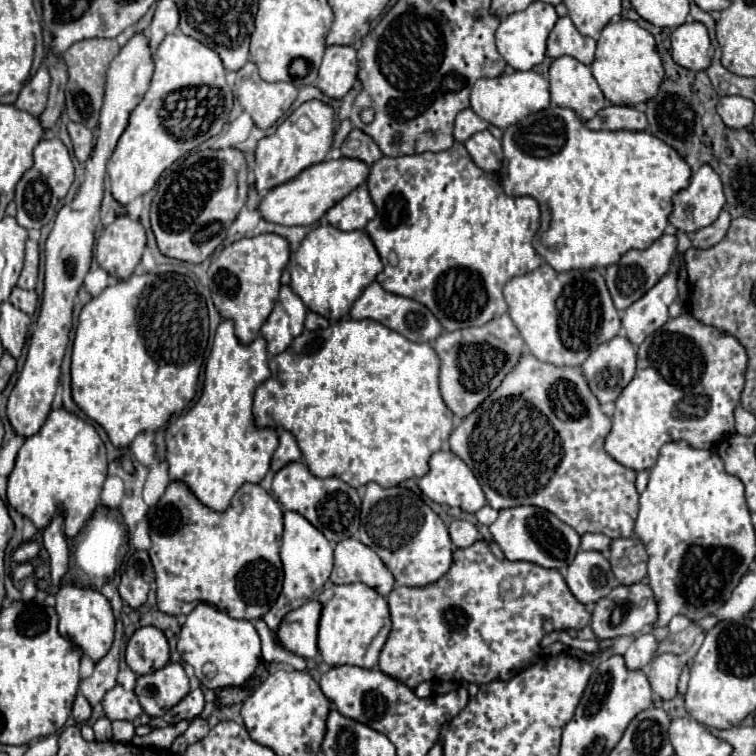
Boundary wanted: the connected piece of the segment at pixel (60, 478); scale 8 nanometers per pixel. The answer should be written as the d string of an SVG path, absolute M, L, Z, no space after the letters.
M64 406L52 408L40 432L28 436L18 450L14 470L8 476L8 502L22 516L30 518L38 530L48 526L56 512L62 510L64 534L73 538L100 504L106 476L106 448L96 428Z

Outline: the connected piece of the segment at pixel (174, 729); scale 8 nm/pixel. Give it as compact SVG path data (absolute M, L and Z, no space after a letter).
M182 720L182 722L178 722L178 724L174 724L174 726L166 726L166 728L156 728L156 730L152 730L150 734L146 734L146 736L134 736L134 744L138 744L138 746L148 746L148 748L164 748L164 750L168 750L170 746L172 746L172 742L176 740L176 736L180 736L184 730L188 728L188 722L186 720Z

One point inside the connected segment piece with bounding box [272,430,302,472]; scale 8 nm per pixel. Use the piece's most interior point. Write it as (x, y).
(287, 450)

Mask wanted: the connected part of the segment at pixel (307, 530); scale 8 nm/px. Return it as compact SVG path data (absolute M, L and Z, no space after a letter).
M286 510L284 512L284 536L282 536L282 548L280 548L280 558L284 564L284 588L276 600L276 604L270 608L270 612L264 616L268 628L276 636L280 620L290 612L312 600L328 582L330 572L332 572L332 544L326 540L326 536L316 530L302 514Z

